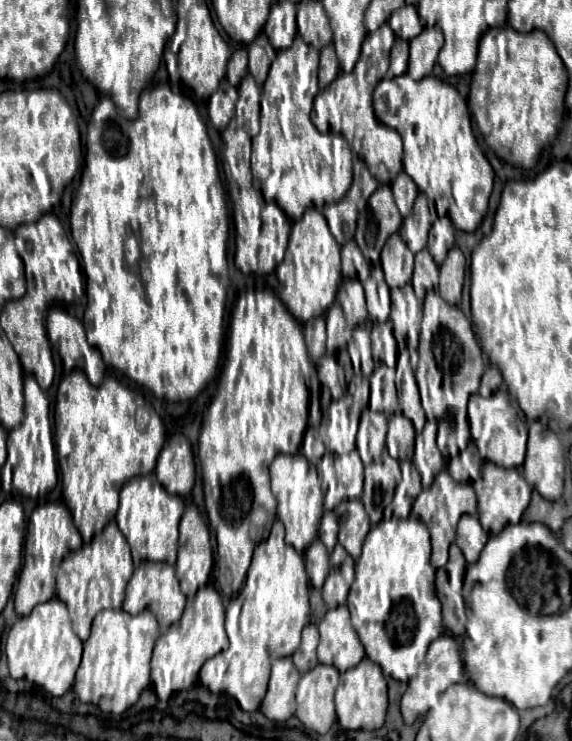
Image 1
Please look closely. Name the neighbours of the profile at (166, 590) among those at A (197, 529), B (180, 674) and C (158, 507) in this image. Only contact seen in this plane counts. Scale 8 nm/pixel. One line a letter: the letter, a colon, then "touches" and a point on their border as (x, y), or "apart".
A: touches (181, 589)
B: touches (175, 621)
C: touches (151, 560)

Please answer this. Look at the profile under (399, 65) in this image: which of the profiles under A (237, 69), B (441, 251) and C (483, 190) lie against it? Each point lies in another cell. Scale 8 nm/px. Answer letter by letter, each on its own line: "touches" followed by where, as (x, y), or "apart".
A: apart
B: apart
C: touches (396, 76)

